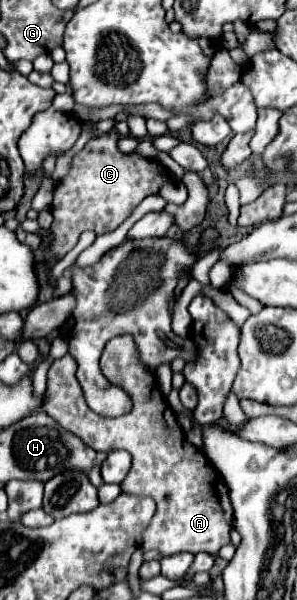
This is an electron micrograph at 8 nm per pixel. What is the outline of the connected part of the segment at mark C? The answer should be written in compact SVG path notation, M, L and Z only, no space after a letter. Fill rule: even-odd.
M115 130L95 136L87 146L73 156L71 168L63 180L55 186L51 214L53 214L53 246L55 256L65 256L79 240L81 232L93 230L95 234L105 234L115 230L133 208L147 196L159 194L161 186L171 182L171 174L165 166L153 158L141 154L125 154L117 148L119 134Z

